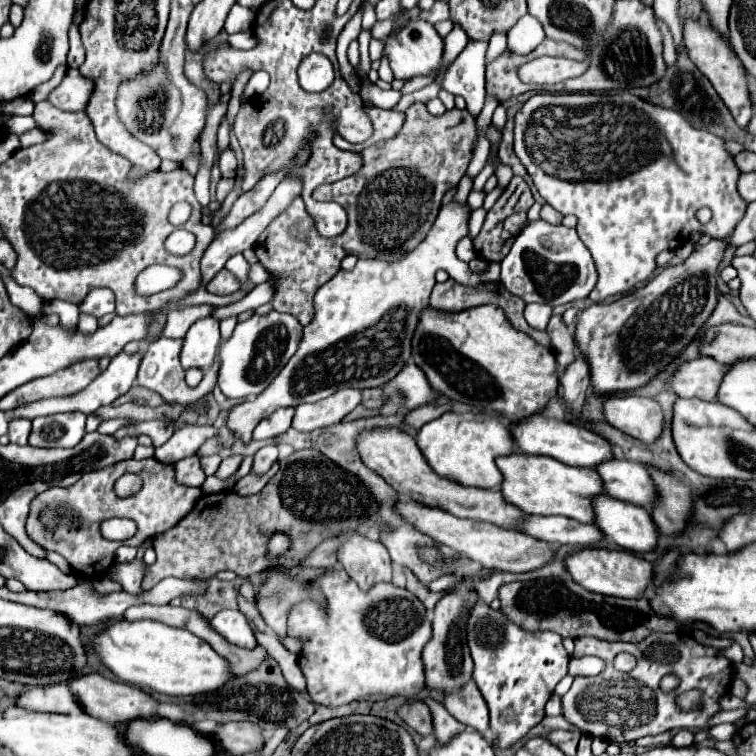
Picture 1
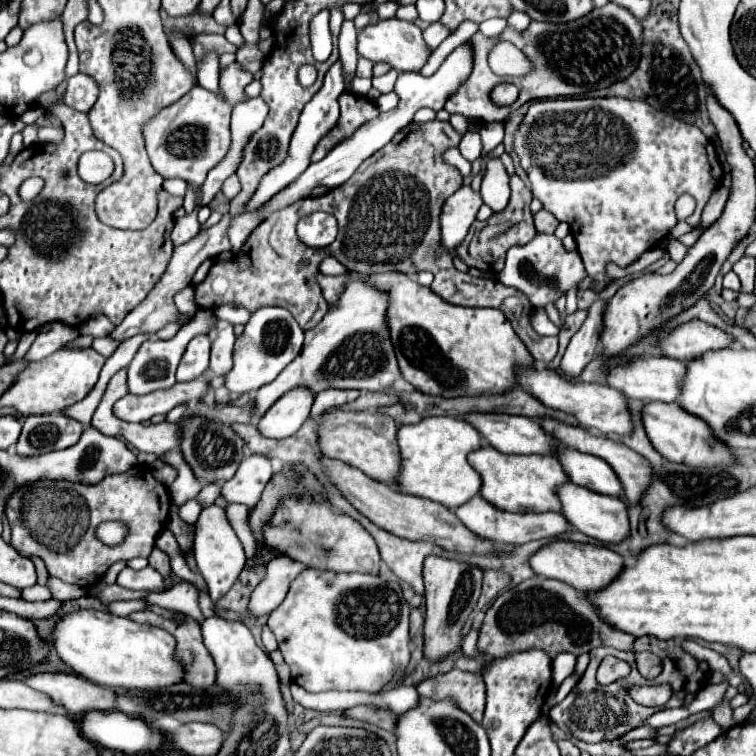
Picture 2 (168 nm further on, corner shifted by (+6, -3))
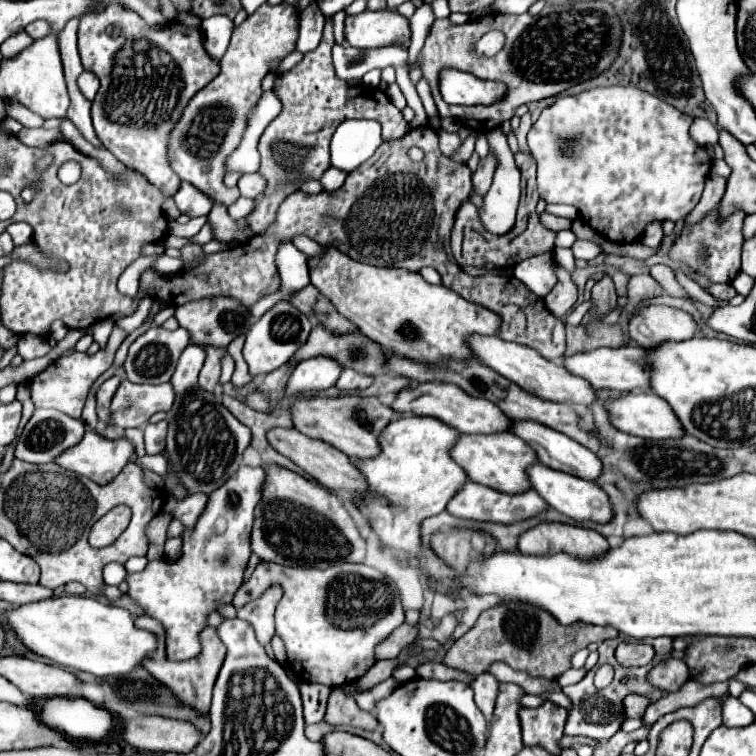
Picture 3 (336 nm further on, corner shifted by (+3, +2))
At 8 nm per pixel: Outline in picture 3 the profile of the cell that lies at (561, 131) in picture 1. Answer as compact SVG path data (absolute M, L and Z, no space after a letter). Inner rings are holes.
M597 87L597 89L589 89L583 91L579 95L571 95L571 97L557 97L555 103L547 109L543 109L543 113L539 115L539 119L533 123L527 141L529 141L529 151L537 161L537 187L539 187L539 195L541 199L545 199L545 203L567 203L577 207L581 219L591 225L591 229L595 229L599 235L603 235L609 241L615 243L633 243L635 239L639 239L643 235L643 229L649 221L653 219L669 219L669 221L681 221L685 219L691 209L699 203L699 197L703 193L703 185L705 185L705 177L711 169L711 157L707 155L705 147L701 147L699 143L695 143L689 135L689 127L693 123L693 117L677 111L673 105L641 91L639 87Z

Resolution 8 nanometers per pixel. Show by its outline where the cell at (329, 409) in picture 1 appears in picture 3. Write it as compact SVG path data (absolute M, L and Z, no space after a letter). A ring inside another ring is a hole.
M345 369L337 381L337 387L341 391L355 391L355 389L365 389L373 383L373 377L367 377L367 375L361 375L353 369Z

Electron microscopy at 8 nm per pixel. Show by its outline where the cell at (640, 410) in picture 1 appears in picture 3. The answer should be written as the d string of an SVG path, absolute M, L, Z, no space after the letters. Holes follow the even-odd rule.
M471 335L467 339L467 345L469 345L473 357L481 365L501 373L509 381L517 383L521 389L525 389L529 393L535 393L535 395L539 395L543 399L549 399L549 401L573 401L573 403L579 403L579 405L589 405L595 399L593 387L585 379L579 379L579 377L571 375L563 365L559 365L555 361L545 361L531 347L503 341L497 335Z

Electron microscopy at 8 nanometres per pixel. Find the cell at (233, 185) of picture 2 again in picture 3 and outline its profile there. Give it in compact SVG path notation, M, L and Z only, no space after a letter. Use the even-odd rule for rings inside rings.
M259 173L243 175L239 179L239 191L241 197L255 199L257 195L261 195L261 191L265 191L265 179Z

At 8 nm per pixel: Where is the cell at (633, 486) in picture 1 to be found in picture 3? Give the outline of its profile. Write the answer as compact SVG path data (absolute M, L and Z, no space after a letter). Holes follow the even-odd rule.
M513 421L513 433L517 433L529 447L533 447L537 459L547 467L553 467L557 471L565 471L569 475L589 479L589 481L597 479L601 473L601 461L595 453L591 453L587 447L581 447L581 443L569 439L567 435L553 431L551 427L545 427L541 423L533 423L533 421Z

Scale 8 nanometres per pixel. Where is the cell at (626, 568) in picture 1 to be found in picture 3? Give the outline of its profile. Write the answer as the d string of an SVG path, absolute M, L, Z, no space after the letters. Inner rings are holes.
M543 521L527 529L519 537L517 547L521 553L527 555L547 555L555 551L565 551L581 559L591 559L591 555L603 555L603 551L609 549L609 543L603 535L599 535L593 529Z

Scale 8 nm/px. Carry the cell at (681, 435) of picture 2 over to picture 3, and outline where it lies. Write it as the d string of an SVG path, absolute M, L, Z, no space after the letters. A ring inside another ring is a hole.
M651 391L625 393L621 397L607 399L605 409L607 409L609 421L613 423L613 427L617 427L619 431L625 431L629 435L637 435L637 437L645 437L645 439L675 439L675 437L681 437L685 433L683 427L679 425L679 419L671 411L669 403L659 399Z

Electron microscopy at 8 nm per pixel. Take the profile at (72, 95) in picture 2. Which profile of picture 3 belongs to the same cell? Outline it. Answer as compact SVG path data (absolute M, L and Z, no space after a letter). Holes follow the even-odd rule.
M83 71L83 73L79 75L79 79L77 79L77 85L79 85L81 93L83 93L89 101L93 101L93 97L95 97L95 93L97 93L97 89L99 89L99 79L97 79L93 73Z

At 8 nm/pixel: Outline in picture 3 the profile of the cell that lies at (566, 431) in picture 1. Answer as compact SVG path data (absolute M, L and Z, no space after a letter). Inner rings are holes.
M419 383L417 387L403 387L397 393L397 399L391 405L393 411L399 415L413 413L419 417L435 417L443 423L449 423L459 433L501 433L509 431L511 419L503 415L493 403L485 399L477 399L471 395L465 395L461 387L453 387L453 383Z

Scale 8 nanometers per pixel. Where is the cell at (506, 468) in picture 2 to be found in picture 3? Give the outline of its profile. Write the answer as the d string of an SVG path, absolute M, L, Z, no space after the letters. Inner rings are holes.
M513 433L509 435L461 435L449 453L451 453L451 459L463 467L463 471L467 473L471 481L489 485L505 493L527 491L529 479L527 479L525 469L537 463L533 449Z

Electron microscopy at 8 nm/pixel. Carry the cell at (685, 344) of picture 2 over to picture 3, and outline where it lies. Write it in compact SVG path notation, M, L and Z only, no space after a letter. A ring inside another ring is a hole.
M667 305L641 307L629 319L629 339L639 347L657 347L663 341L685 341L697 333L693 317L681 309Z

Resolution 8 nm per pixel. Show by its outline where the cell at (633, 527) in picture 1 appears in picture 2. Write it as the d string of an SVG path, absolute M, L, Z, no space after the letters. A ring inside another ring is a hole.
M564 484L558 488L558 496L562 502L562 514L566 520L586 536L602 542L602 544L618 544L630 536L630 520L626 516L626 504L620 498L604 496L598 492L590 492L588 488L576 484Z

